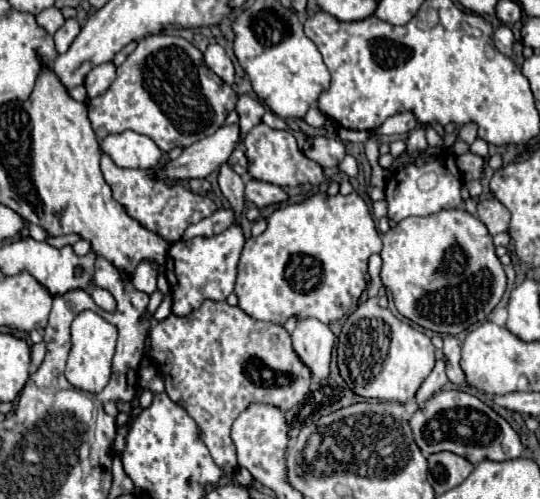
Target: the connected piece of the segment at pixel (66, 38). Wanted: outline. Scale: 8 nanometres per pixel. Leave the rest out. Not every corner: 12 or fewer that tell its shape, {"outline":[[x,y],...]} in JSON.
{"outline":[[77,19],[55,33],[57,51],[65,53],[79,35]]}

